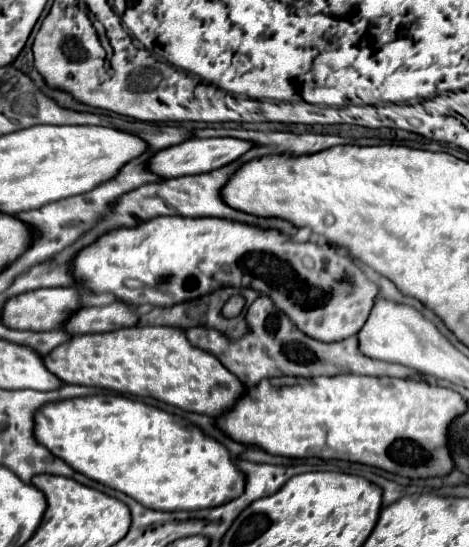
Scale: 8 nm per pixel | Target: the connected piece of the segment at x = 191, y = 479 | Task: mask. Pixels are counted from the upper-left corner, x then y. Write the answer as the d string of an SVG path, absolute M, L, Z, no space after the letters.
M95 394L43 404L33 416L33 436L53 456L65 460L87 478L119 490L151 510L203 510L225 504L243 492L243 476L235 468L227 448L203 434L195 424L155 406L119 394Z

